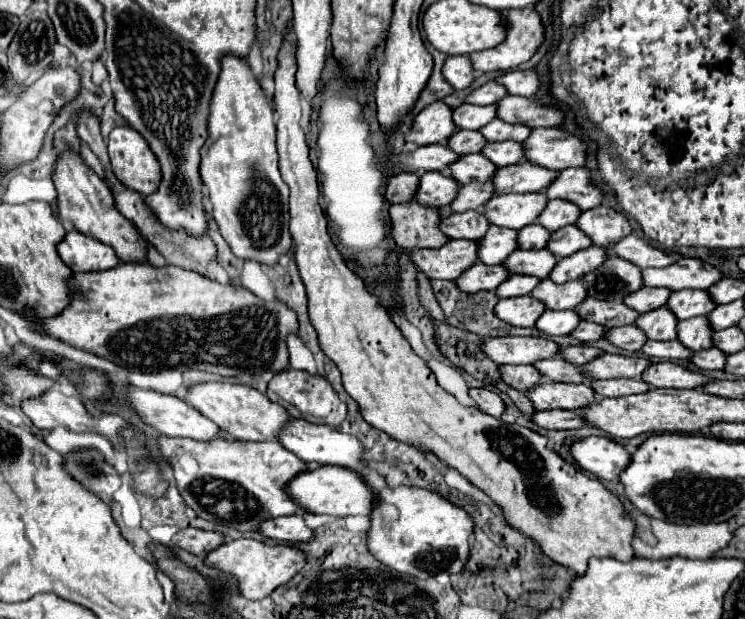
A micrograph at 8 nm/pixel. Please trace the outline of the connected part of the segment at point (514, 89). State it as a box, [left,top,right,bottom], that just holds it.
[496,70,540,96]

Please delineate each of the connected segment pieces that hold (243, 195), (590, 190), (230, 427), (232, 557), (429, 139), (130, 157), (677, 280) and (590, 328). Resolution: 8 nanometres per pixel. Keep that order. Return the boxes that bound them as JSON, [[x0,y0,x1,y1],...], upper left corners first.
[[200,56,292,266],[546,168,604,208],[186,382,292,442],[206,540,306,600],[412,102,456,146],[108,126,160,194],[644,258,722,290],[572,322,606,344]]

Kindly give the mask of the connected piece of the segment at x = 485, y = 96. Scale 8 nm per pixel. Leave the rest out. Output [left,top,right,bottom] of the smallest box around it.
[466,82,508,106]

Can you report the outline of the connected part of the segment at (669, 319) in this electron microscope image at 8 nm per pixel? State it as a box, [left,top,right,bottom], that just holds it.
[636,306,678,340]

